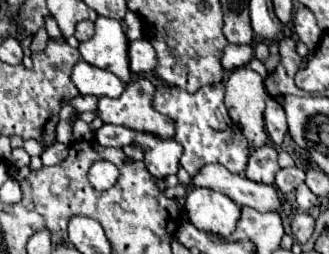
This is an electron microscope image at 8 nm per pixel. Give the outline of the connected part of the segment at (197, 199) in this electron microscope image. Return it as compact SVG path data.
M194 186L186 196L186 212L190 222L204 232L214 232L228 238L240 220L240 206L226 194Z

